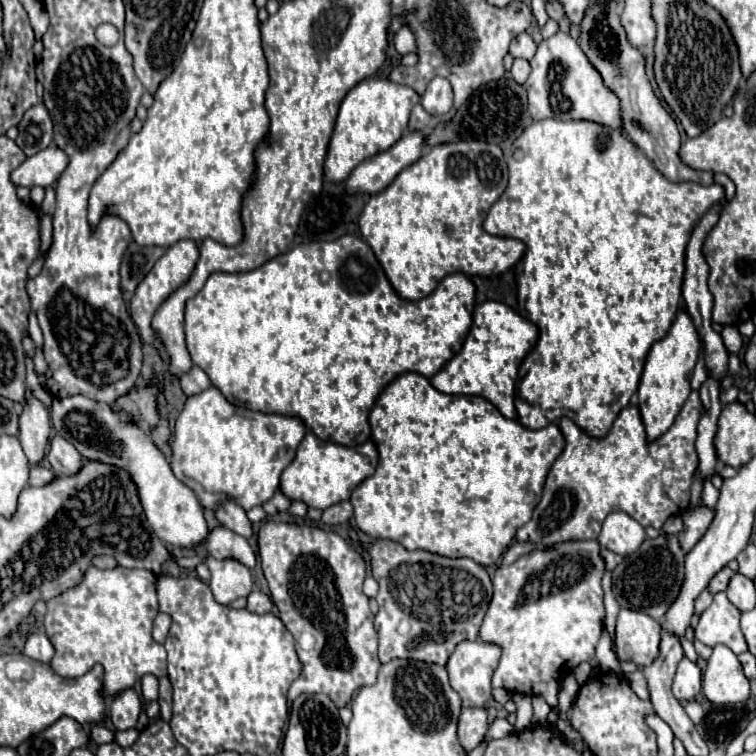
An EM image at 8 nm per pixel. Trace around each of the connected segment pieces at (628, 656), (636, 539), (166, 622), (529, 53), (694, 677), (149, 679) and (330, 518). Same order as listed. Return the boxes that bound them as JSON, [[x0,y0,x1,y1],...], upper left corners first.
[[615,609,661,667],[599,511,645,555],[152,613,171,644],[509,33,537,61],[673,657,701,701],[141,675,157,701],[321,501,353,525]]

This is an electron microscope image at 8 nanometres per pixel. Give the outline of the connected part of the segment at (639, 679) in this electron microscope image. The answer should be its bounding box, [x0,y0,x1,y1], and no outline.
[627,671,649,699]

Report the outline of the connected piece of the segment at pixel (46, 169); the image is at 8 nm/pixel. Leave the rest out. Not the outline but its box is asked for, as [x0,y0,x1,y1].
[11,147,67,187]

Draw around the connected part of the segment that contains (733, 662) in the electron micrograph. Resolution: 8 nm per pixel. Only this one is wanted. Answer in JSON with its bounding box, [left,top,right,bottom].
[703,645,749,705]

